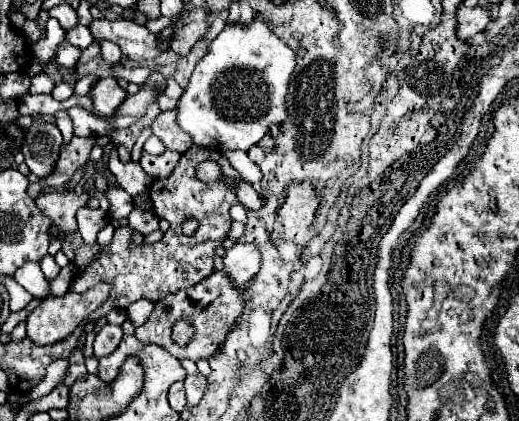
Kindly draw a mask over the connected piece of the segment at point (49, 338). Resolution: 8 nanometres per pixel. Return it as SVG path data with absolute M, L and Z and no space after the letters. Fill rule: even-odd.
M100 283L100 285L96 285L94 289L88 289L88 291L82 293L82 295L68 291L68 295L64 295L64 297L46 297L46 299L26 317L28 339L30 339L34 345L38 345L38 347L52 345L52 343L58 343L58 341L66 339L90 313L94 313L94 311L106 301L108 289L110 289L110 285Z

